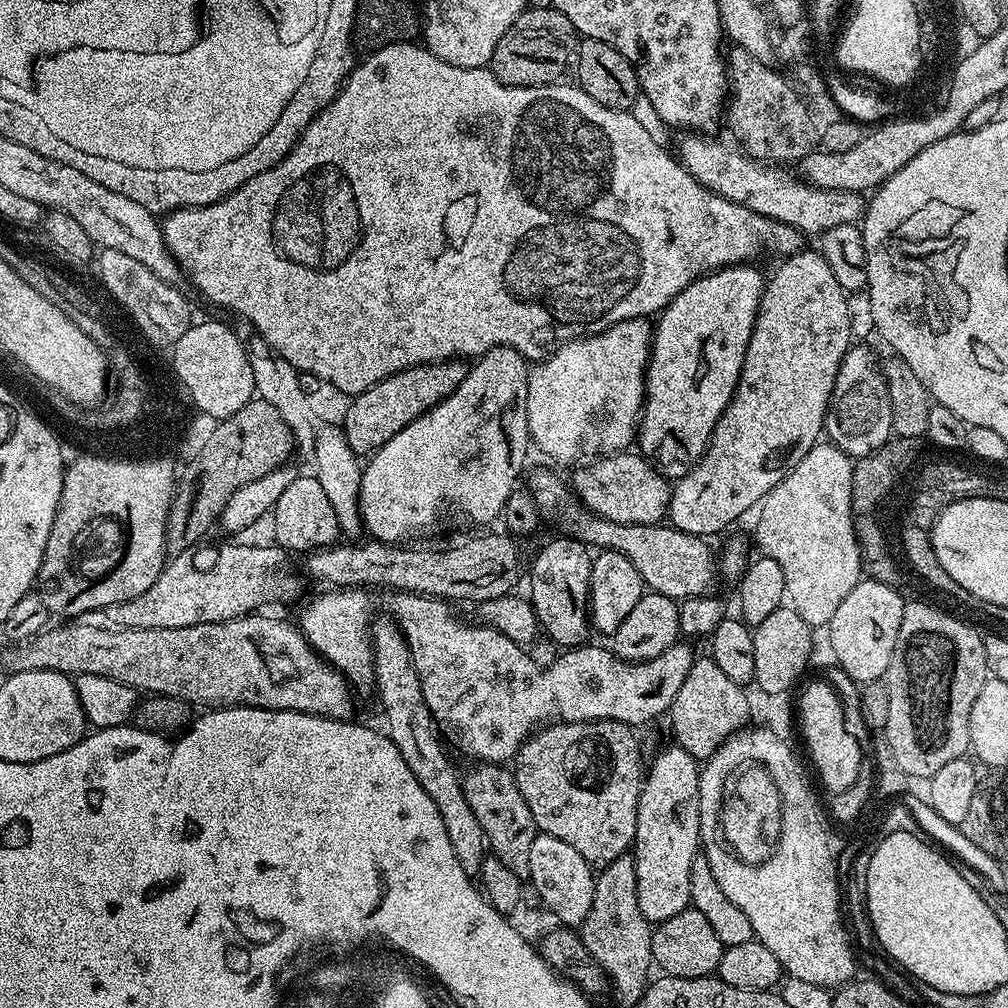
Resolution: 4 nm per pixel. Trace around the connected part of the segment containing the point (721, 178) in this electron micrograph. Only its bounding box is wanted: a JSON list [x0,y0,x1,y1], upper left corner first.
[678,134,867,238]

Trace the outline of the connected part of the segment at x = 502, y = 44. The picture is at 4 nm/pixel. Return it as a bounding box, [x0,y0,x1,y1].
[490,6,574,88]

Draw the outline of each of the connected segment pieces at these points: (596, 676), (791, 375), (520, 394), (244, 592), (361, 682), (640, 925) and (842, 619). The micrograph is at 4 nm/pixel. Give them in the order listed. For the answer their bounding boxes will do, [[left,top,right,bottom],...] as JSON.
[[388,592,694,765],[666,250,854,538],[360,348,530,545],[115,544,304,628],[298,587,376,695],[579,854,653,1006],[826,579,906,686]]

